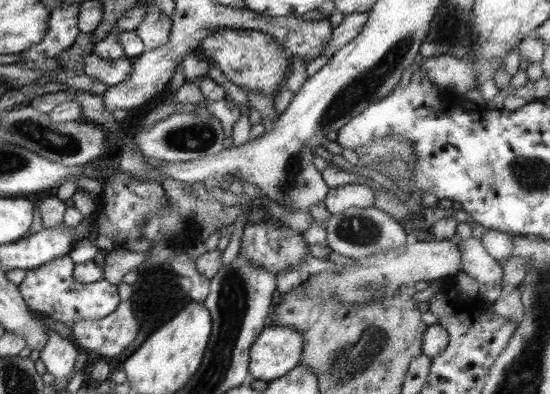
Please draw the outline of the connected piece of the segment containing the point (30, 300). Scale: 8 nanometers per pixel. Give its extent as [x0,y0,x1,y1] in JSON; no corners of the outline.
[19,256,120,327]

